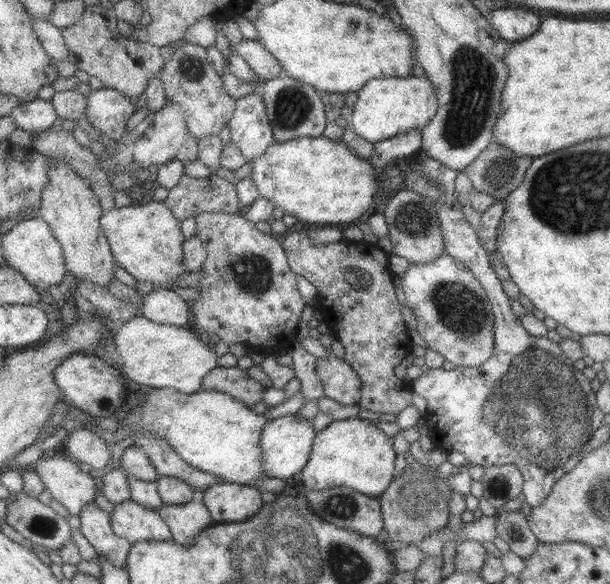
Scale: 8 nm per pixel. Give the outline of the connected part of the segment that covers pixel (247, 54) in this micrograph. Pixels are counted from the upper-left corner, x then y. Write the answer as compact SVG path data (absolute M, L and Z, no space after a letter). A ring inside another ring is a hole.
M244 38L237 44L230 44L230 51L232 50L242 56L249 68L260 77L260 81L273 79L283 72L277 59L256 40L246 40Z

